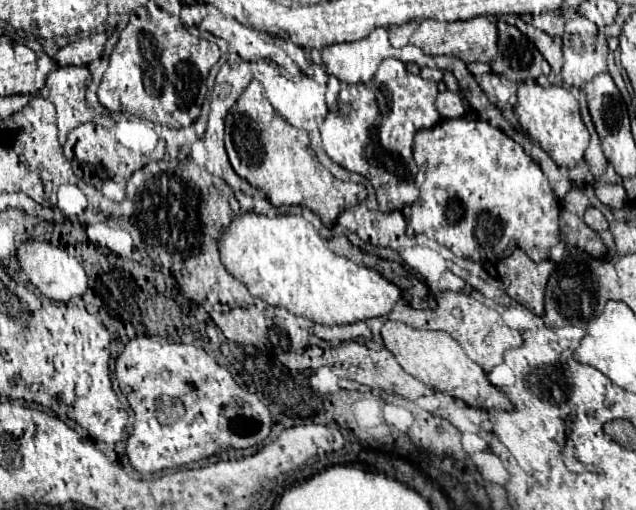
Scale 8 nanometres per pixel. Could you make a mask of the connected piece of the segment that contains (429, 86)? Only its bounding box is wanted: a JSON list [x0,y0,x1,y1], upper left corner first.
[319,58,441,212]

